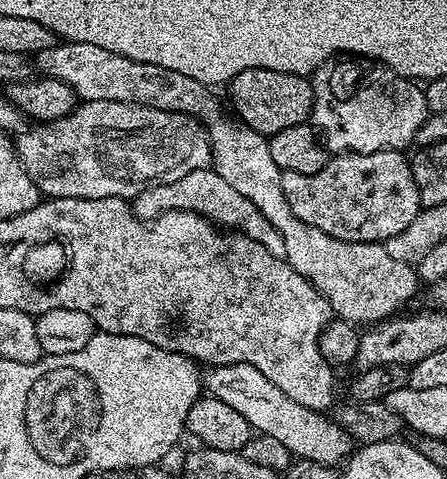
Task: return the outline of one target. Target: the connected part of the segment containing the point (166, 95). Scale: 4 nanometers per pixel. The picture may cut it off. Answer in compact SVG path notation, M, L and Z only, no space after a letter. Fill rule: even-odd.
M66 40L58 41L53 48L45 48L34 55L33 62L39 65L38 73L42 77L61 80L61 84L69 84L69 88L75 90L76 97L84 102L93 100L130 102L133 106L148 106L198 118L206 126L207 136L211 139L213 169L236 192L241 192L241 196L248 197L249 200L253 200L253 204L257 204L257 208L261 208L263 216L277 228L277 232L281 232L281 237L285 240L285 258L288 264L297 272L301 272L301 276L305 276L305 280L309 280L309 284L313 284L313 288L317 288L321 296L325 296L325 300L331 305L332 315L338 316L342 321L352 324L360 324L359 322L378 324L400 311L397 309L405 305L414 296L415 289L421 286L416 267L401 260L393 260L384 243L337 240L321 232L321 228L313 228L313 224L305 224L305 220L297 220L297 216L293 216L293 208L289 208L289 200L285 200L285 192L281 192L283 171L269 153L267 138L249 129L234 117L226 118L218 100L211 95L214 94L212 87L206 86L201 80L193 80L193 76L185 76L182 72L173 72L157 64L141 64L137 60L129 60L129 56L117 56L117 52L97 48L97 44Z

